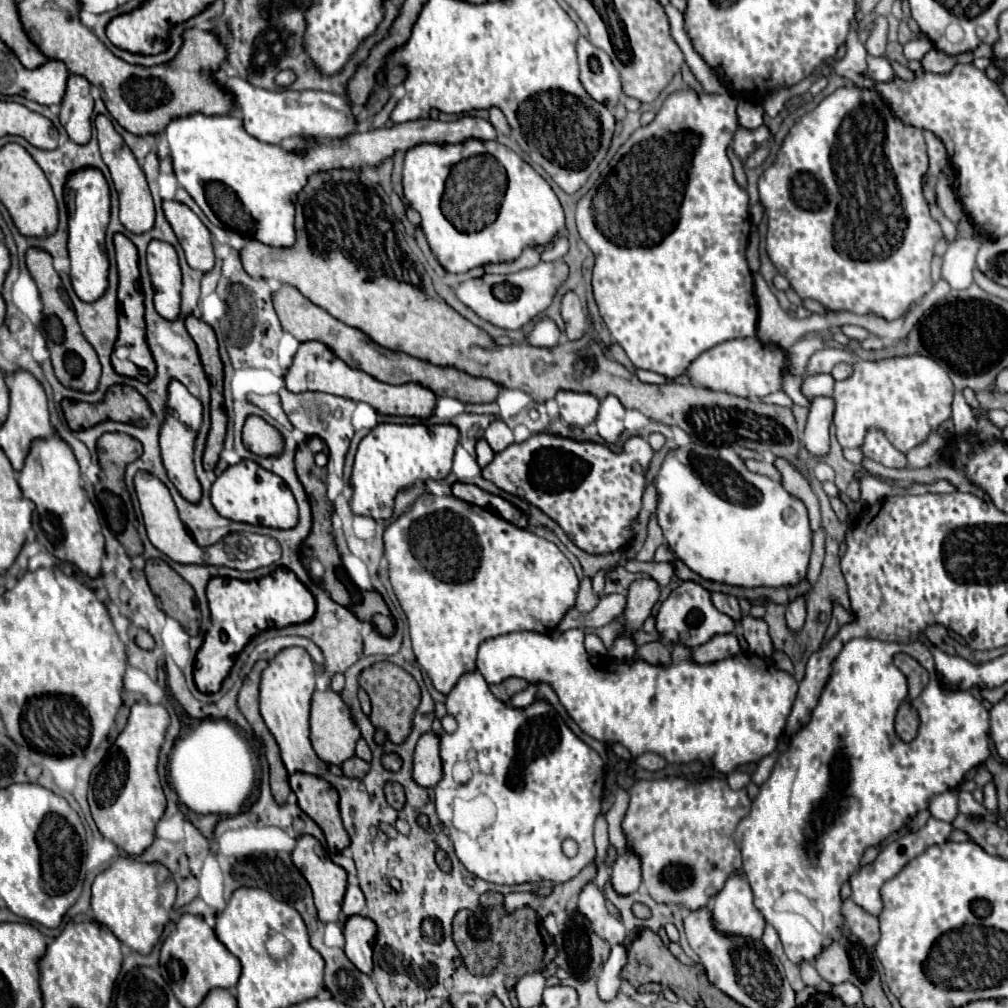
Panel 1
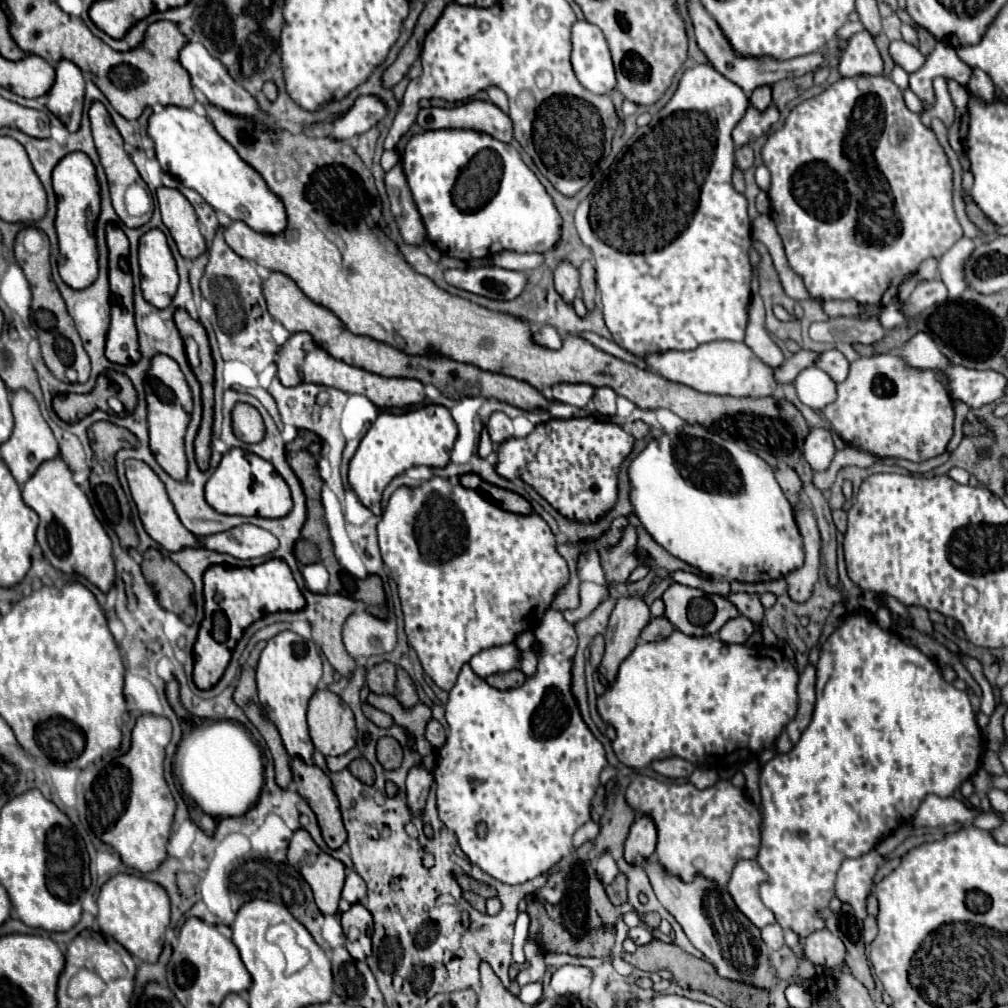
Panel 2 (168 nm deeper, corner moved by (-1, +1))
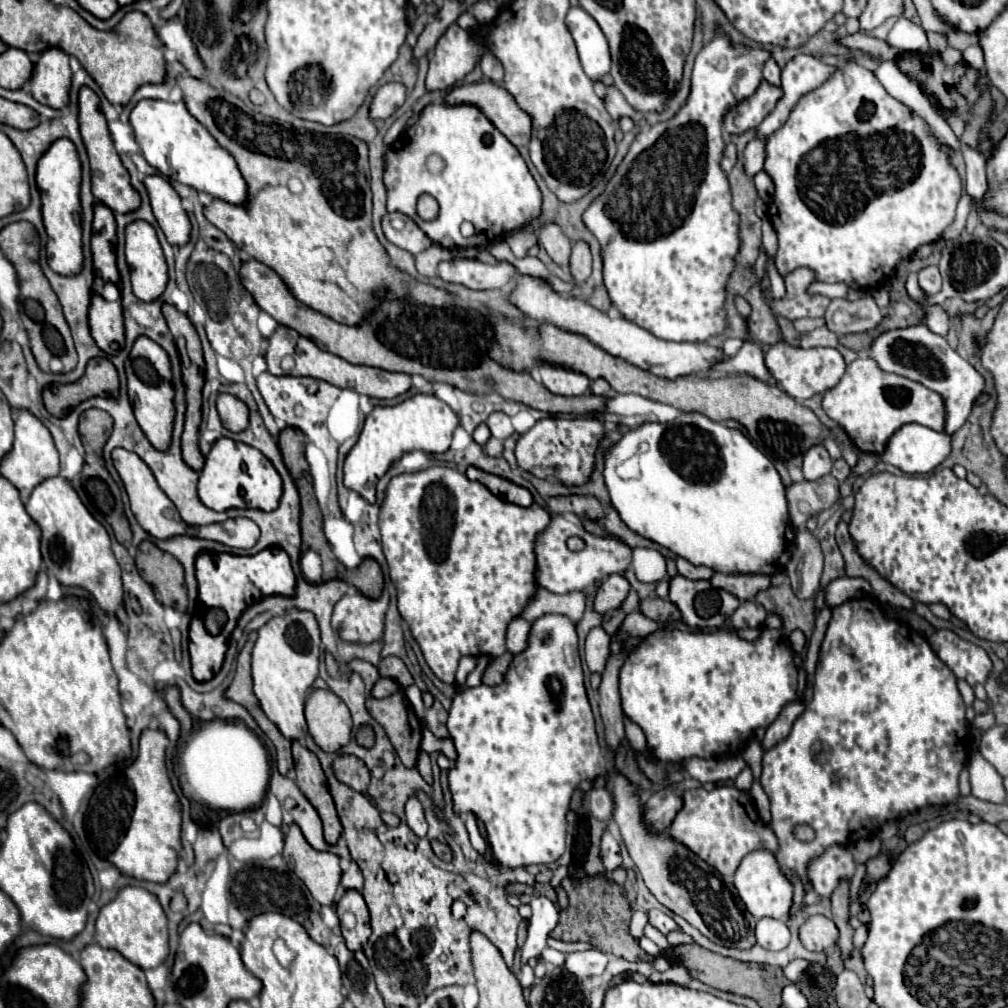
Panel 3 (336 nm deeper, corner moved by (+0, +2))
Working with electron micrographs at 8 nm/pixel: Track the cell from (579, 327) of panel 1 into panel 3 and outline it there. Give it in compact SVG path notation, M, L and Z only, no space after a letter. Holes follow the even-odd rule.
M546 225L540 229L540 245L546 249L546 253L550 255L550 259L560 265L560 267L568 267L570 265L570 241L564 237L564 233L560 231L558 225Z

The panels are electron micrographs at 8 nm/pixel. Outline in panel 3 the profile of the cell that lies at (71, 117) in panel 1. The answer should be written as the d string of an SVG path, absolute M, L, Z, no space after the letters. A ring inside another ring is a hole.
M58 47L44 51L36 61L30 85L32 85L32 97L36 101L52 109L64 109L66 101L70 101L68 93L72 85L68 55Z

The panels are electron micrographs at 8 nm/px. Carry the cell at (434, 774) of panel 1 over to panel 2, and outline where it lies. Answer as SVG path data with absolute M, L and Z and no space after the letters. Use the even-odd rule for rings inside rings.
M415 766L409 770L407 776L407 806L411 808L413 816L421 816L425 808L425 800L433 782L433 774L423 766Z

